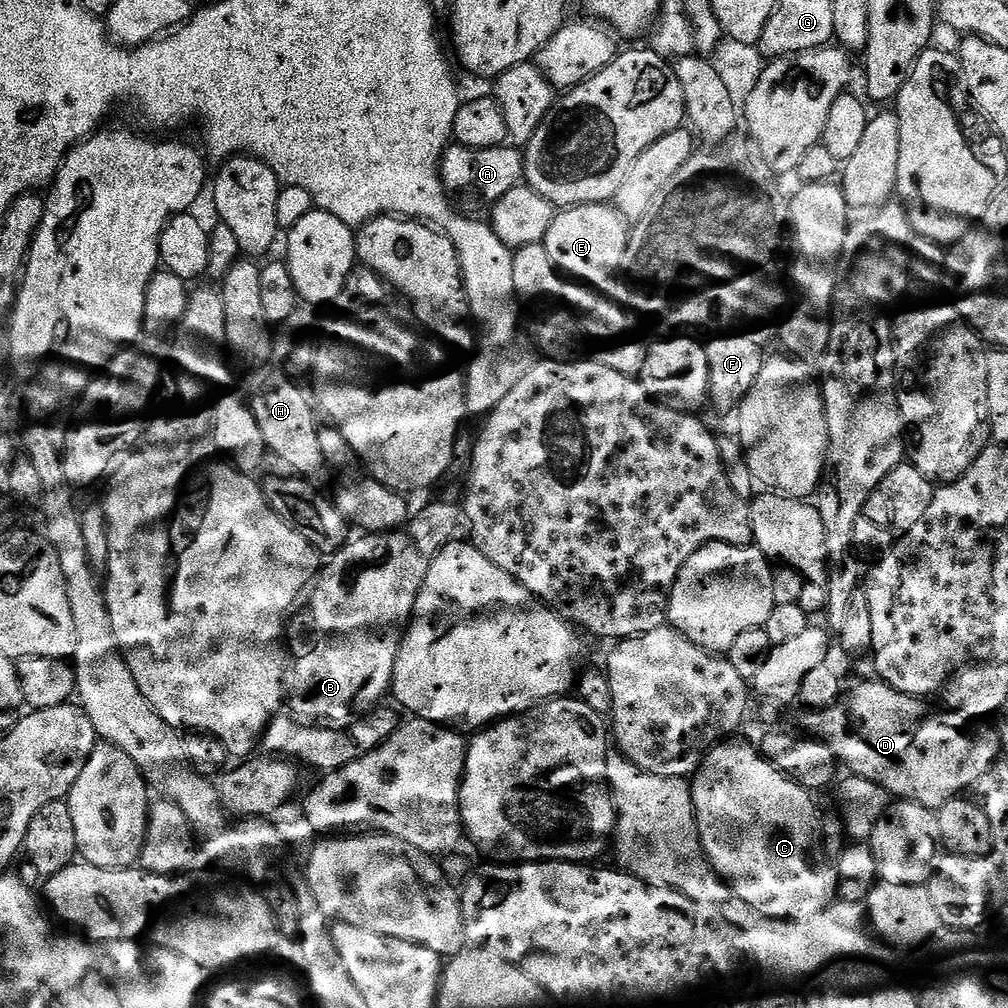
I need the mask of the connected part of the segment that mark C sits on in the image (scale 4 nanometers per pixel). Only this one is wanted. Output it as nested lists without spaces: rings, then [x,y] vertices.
[[[729,738],[716,745],[711,752],[705,756],[704,761],[700,763],[700,769],[696,771],[695,776],[691,777],[692,801],[696,811],[696,825],[700,831],[700,841],[704,847],[704,853],[708,856],[712,868],[724,881],[732,887],[732,893],[746,906],[758,910],[758,914],[769,916],[775,920],[805,920],[814,914],[824,912],[837,899],[840,891],[840,876],[836,872],[836,865],[829,860],[827,852],[822,847],[822,812],[816,809],[816,804],[812,801],[813,793],[801,784],[791,779],[782,770],[778,770],[772,763],[764,759],[761,749],[752,744],[747,744],[740,738]]]

